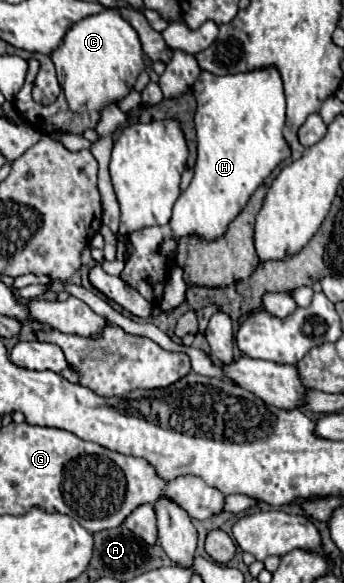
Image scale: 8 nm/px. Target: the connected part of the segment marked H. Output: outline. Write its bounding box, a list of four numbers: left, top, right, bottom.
[122,66,290,306]

